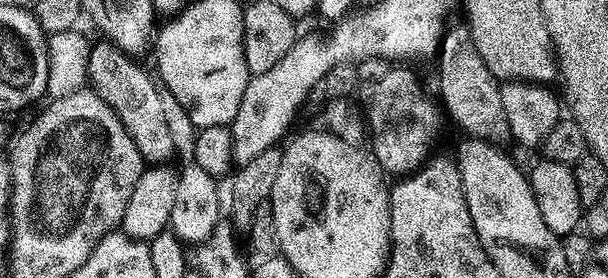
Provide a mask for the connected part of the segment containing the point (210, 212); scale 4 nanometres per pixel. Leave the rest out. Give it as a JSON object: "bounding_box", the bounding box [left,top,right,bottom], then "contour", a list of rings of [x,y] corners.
{"bounding_box":[153,82,221,246],"contour":[[[157,82],[153,93],[157,94],[158,102],[161,102],[161,110],[170,131],[174,155],[181,164],[178,169],[175,203],[171,210],[170,229],[182,243],[197,246],[206,243],[212,237],[216,227],[221,224],[221,200],[218,188],[220,185],[218,179],[213,178],[195,162],[195,140],[198,129],[186,110],[160,82]]]}

